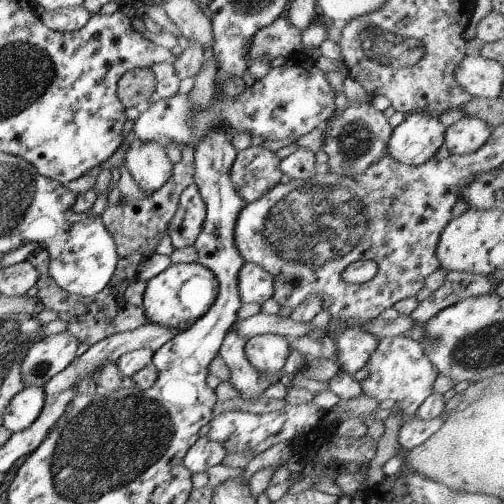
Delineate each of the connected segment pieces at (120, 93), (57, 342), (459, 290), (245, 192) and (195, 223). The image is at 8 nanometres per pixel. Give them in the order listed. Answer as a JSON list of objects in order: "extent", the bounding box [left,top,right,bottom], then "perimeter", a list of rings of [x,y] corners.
[{"extent":[116,68,155,109],"perimeter":[[[148,68],[130,70],[119,77],[116,82],[116,95],[126,109],[136,107],[142,109],[154,97],[155,75]]]},{"extent":[19,331,78,386],"perimeter":[[[63,331],[28,346],[19,368],[24,386],[45,386],[76,357],[78,343],[75,336]]]},{"extent":[409,271,496,325],"perimeter":[[[447,271],[443,284],[431,292],[427,299],[417,302],[409,318],[419,325],[423,325],[431,316],[435,316],[439,310],[447,308],[467,297],[493,293],[496,284],[493,284],[489,276],[481,276],[473,273]]]},{"extent":[229,146,281,204],"perimeter":[[[248,146],[236,152],[229,168],[229,180],[244,204],[251,204],[267,194],[281,178],[280,159],[267,148]]]},{"extent":[169,184,205,248],"perimeter":[[[194,184],[184,188],[169,223],[169,238],[173,248],[185,248],[195,242],[205,218],[205,204]]]}]

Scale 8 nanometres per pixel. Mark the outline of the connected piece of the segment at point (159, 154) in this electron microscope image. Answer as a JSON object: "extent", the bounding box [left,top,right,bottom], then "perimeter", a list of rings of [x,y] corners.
{"extent":[122,142,172,194],"perimeter":[[[138,142],[124,154],[122,164],[143,194],[154,193],[171,176],[172,164],[164,151],[157,142]]]}

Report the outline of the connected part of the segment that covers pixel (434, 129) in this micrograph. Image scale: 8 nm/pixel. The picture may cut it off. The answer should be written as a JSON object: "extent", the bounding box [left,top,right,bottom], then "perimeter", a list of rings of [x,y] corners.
{"extent":[386,113,445,166],"perimeter":[[[411,113],[395,126],[386,144],[387,155],[405,166],[421,166],[435,156],[443,144],[445,127],[438,117]]]}

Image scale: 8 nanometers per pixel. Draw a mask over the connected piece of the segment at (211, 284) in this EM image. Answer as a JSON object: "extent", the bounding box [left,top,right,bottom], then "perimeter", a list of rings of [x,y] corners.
{"extent":[142,261,218,331],"perimeter":[[[197,261],[176,263],[166,267],[147,281],[143,292],[142,309],[149,323],[182,331],[201,318],[217,296],[218,282],[213,273]]]}

